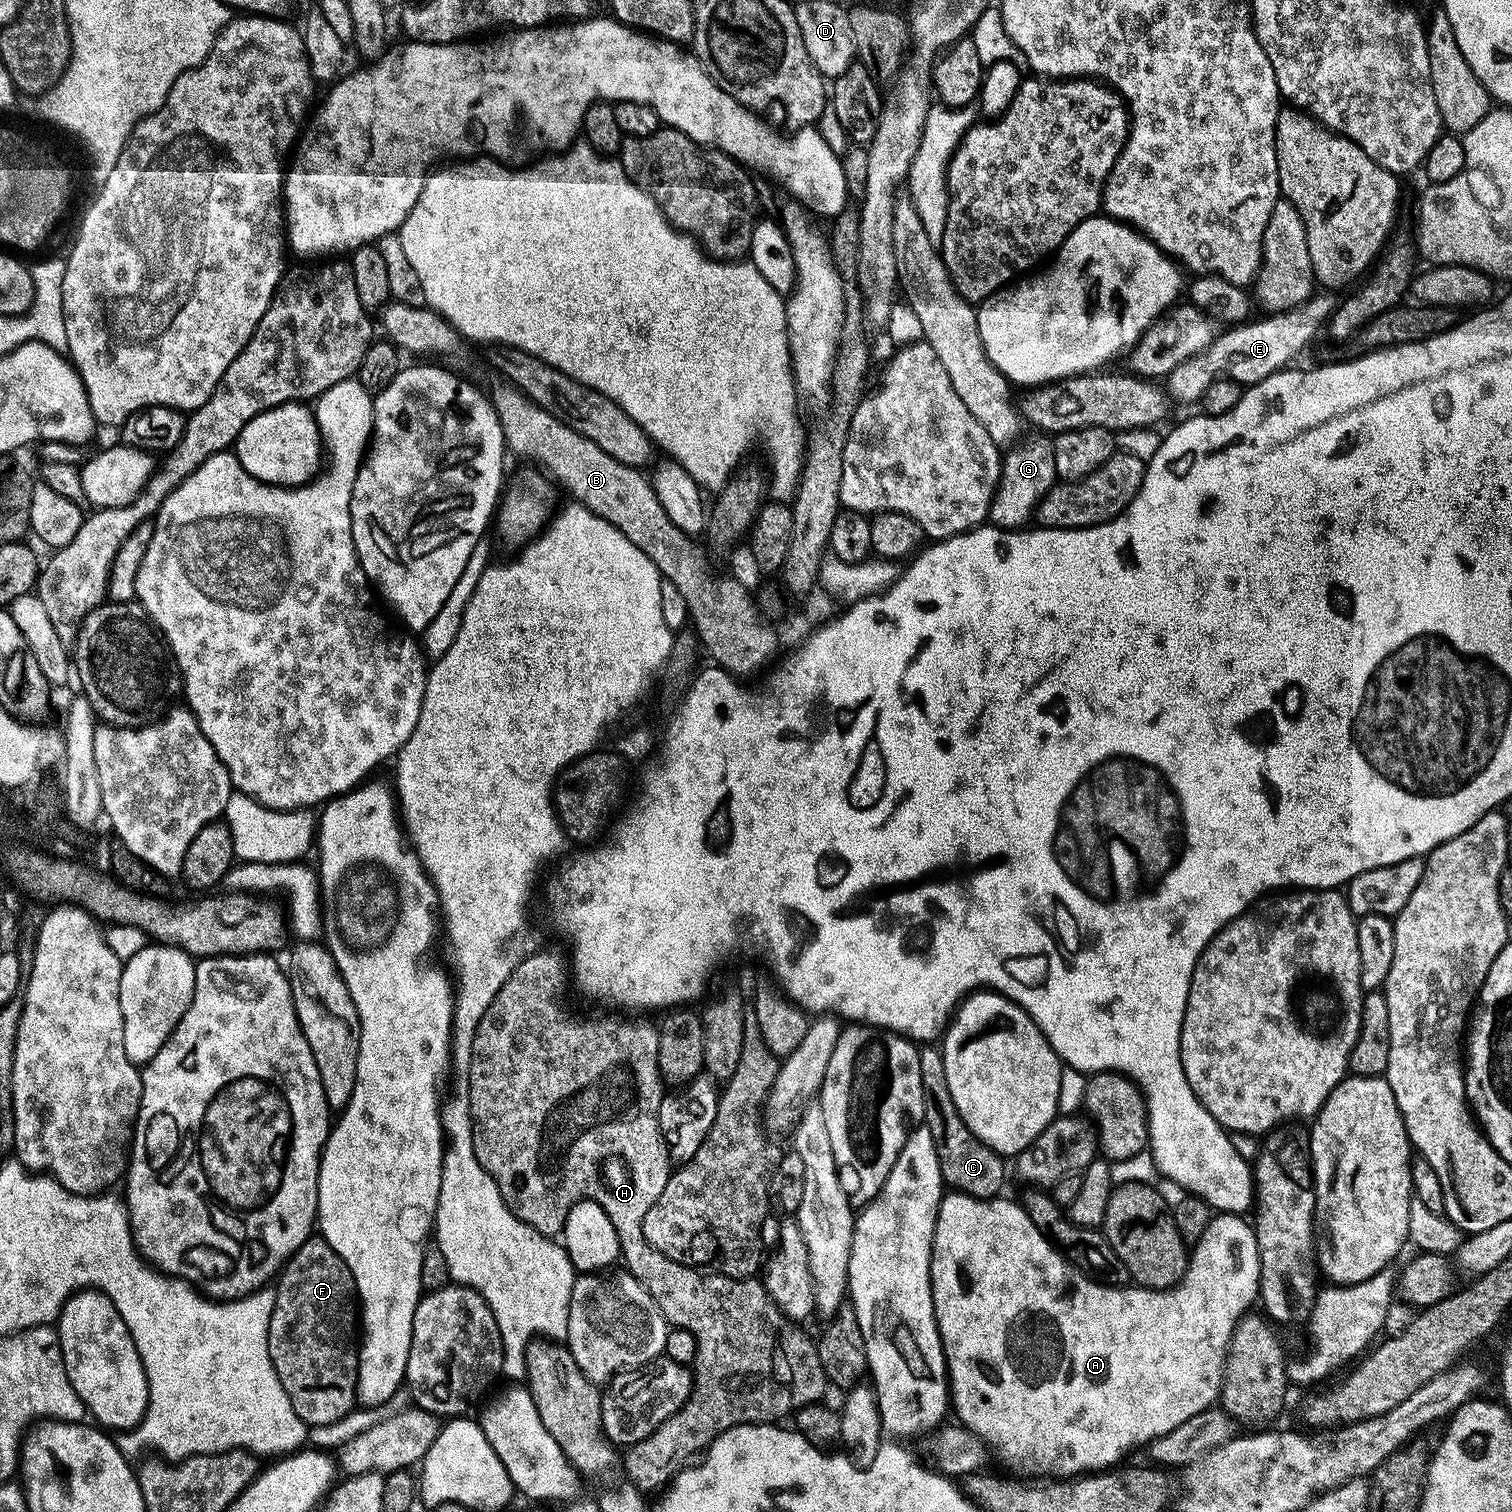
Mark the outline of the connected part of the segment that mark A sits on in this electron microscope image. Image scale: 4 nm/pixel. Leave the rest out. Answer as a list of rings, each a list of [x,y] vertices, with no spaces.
[[[949,1191],[944,1199],[940,1202],[940,1209],[936,1212],[936,1225],[934,1226],[934,1234],[932,1235],[932,1257],[930,1258],[930,1278],[932,1279],[932,1301],[934,1302],[934,1314],[936,1315],[936,1325],[938,1326],[938,1334],[940,1341],[944,1347],[944,1357],[946,1358],[946,1366],[948,1367],[948,1390],[950,1393],[950,1408],[954,1413],[955,1419],[963,1424],[965,1428],[972,1431],[982,1441],[985,1441],[987,1447],[991,1449],[996,1456],[1008,1468],[1013,1468],[1013,1473],[1023,1474],[1028,1478],[1075,1478],[1081,1474],[1095,1474],[1101,1470],[1107,1470],[1113,1466],[1119,1465],[1120,1460],[1135,1444],[1151,1445],[1152,1441],[1157,1440],[1160,1436],[1170,1434],[1170,1430],[1174,1430],[1178,1426],[1182,1426],[1182,1422],[1186,1422],[1191,1416],[1202,1414],[1206,1409],[1213,1407],[1217,1403],[1220,1386],[1224,1383],[1224,1359],[1228,1353],[1228,1343],[1232,1341],[1232,1331],[1236,1328],[1236,1323],[1240,1321],[1240,1317],[1249,1311],[1248,1308],[1253,1303],[1257,1303],[1260,1294],[1260,1259],[1258,1258],[1258,1242],[1256,1241],[1256,1230],[1251,1223],[1244,1221],[1245,1217],[1240,1214],[1216,1214],[1213,1215],[1209,1225],[1206,1226],[1205,1233],[1202,1234],[1200,1240],[1191,1249],[1188,1258],[1188,1268],[1181,1278],[1172,1288],[1142,1288],[1139,1286],[1113,1286],[1107,1282],[1101,1282],[1099,1279],[1093,1278],[1091,1275],[1085,1274],[1077,1265],[1066,1259],[1065,1253],[1056,1247],[1053,1241],[1045,1238],[1038,1230],[1038,1226],[1034,1226],[1034,1222],[1030,1222],[1030,1218],[1024,1213],[1023,1207],[1019,1203],[1016,1204],[1012,1200],[1004,1200],[1005,1198],[993,1198],[990,1200],[979,1200],[973,1196],[967,1196],[961,1192]]]

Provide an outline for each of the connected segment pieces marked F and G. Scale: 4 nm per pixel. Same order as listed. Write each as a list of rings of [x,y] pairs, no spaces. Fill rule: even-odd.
[[[313,1234],[280,1269],[274,1291],[276,1305],[270,1314],[268,1331],[270,1362],[274,1362],[274,1370],[282,1382],[282,1390],[286,1390],[290,1398],[290,1406],[294,1406],[294,1414],[302,1418],[304,1425],[312,1427],[313,1424],[316,1428],[336,1424],[348,1415],[349,1419],[358,1404],[358,1297],[356,1283],[346,1262],[338,1258],[323,1236]]]
[[[1032,434],[1027,438],[1011,445],[1003,453],[1003,464],[1001,466],[1000,480],[997,482],[996,492],[993,494],[989,504],[987,523],[994,528],[1007,528],[1009,530],[1020,530],[1025,527],[1035,517],[1036,507],[1040,505],[1041,498],[1052,489],[1053,484],[1057,483],[1056,467],[1054,466],[1054,450],[1052,440],[1044,434]]]

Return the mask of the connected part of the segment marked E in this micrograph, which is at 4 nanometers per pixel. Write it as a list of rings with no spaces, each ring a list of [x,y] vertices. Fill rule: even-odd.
[[[1313,294],[1297,308],[1265,315],[1265,320],[1252,318],[1221,331],[1211,346],[1202,350],[1202,354],[1194,354],[1194,358],[1186,358],[1182,366],[1174,366],[1166,378],[1169,397],[1175,403],[1177,400],[1180,404],[1195,405],[1202,394],[1206,394],[1206,386],[1215,380],[1233,380],[1251,386],[1270,378],[1270,374],[1287,369],[1291,365],[1288,363],[1322,332],[1337,308],[1338,300],[1332,297],[1335,295],[1324,295],[1328,296]]]

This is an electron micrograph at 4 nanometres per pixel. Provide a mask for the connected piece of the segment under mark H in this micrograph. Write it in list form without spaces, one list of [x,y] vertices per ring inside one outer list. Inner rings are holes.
[[[537,950],[527,956],[502,982],[502,990],[494,994],[494,1002],[486,1006],[486,1014],[482,1014],[482,1022],[478,1022],[478,1030],[474,1030],[472,1043],[472,1057],[470,1070],[467,1074],[468,1101],[472,1115],[472,1129],[474,1130],[474,1155],[478,1162],[482,1162],[482,1170],[494,1178],[506,1206],[526,1226],[538,1230],[538,1234],[559,1237],[564,1231],[564,1223],[570,1210],[579,1200],[595,1200],[606,1210],[608,1216],[641,1216],[646,1218],[646,1210],[658,1202],[658,1194],[666,1190],[666,1182],[670,1175],[670,1149],[664,1143],[664,1136],[660,1132],[660,1103],[666,1095],[666,1085],[660,1075],[658,1066],[658,1046],[651,1040],[624,1040],[624,1036],[655,1037],[657,1025],[648,1020],[627,1020],[624,1014],[608,1014],[612,1016],[592,1016],[583,1020],[575,1016],[564,1005],[564,991],[570,988],[570,964],[565,953],[543,952]]]

